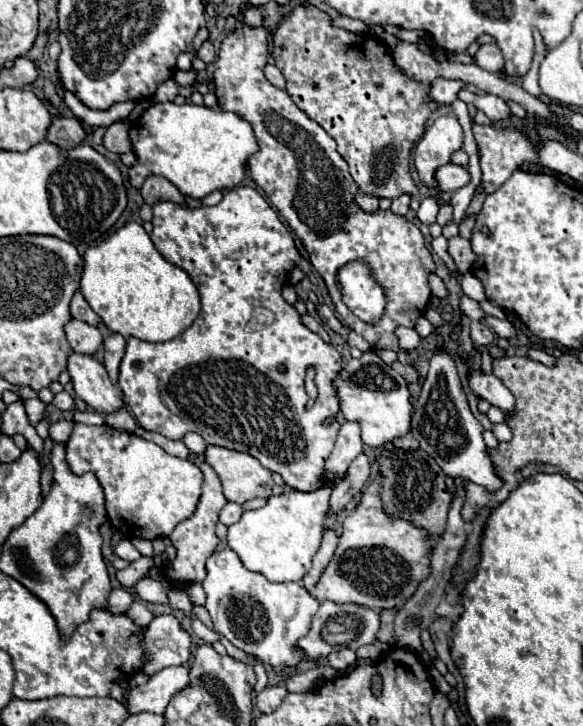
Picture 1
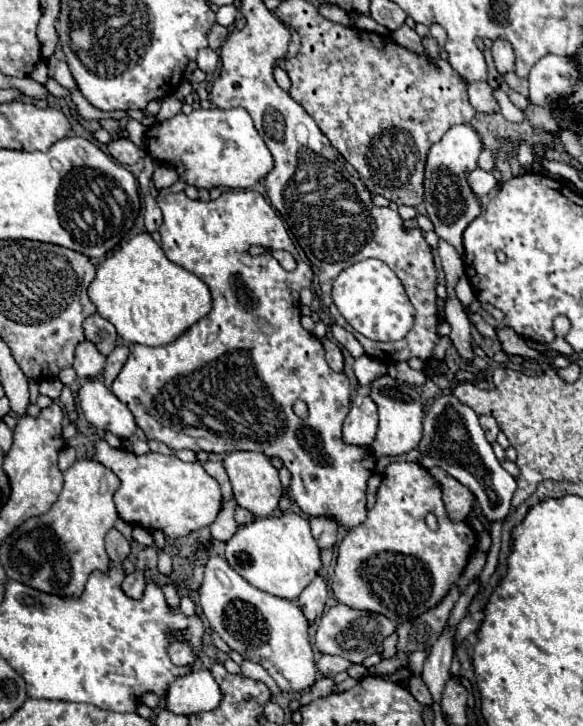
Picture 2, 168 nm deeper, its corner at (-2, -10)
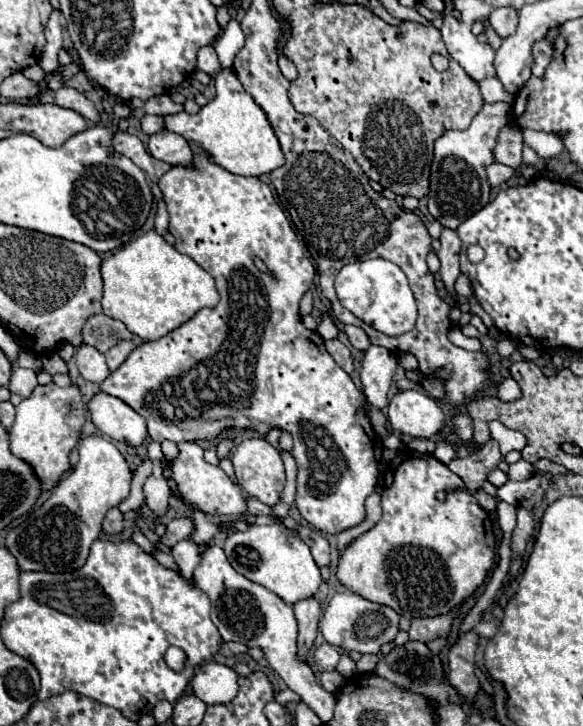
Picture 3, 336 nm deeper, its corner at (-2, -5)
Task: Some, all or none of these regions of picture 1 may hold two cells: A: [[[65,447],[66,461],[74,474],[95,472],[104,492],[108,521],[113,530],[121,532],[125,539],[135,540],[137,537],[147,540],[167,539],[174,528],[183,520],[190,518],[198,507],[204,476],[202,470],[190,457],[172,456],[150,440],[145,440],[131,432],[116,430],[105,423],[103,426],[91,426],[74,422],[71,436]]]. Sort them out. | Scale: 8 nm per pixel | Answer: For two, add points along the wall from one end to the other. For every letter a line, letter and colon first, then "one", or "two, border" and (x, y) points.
A: one

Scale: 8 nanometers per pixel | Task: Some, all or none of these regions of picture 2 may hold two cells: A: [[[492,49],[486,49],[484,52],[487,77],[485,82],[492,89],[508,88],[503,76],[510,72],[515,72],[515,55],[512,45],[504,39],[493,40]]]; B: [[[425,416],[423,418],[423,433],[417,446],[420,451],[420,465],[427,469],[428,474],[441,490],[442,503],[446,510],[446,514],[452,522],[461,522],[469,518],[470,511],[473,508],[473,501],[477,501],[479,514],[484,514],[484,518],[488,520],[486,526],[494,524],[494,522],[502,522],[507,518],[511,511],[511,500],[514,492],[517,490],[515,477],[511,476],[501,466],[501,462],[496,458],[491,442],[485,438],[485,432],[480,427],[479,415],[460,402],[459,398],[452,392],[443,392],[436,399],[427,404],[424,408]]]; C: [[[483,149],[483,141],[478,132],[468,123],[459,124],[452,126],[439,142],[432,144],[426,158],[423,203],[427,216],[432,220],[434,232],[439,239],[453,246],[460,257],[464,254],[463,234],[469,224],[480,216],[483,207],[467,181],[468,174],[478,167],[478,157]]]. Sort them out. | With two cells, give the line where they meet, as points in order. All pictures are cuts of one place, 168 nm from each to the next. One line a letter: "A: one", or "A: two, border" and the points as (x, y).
A: two, border (491, 50), (490, 55), (493, 65), (502, 77)
B: two, border (426, 468), (437, 466), (447, 471), (475, 499)
C: one

